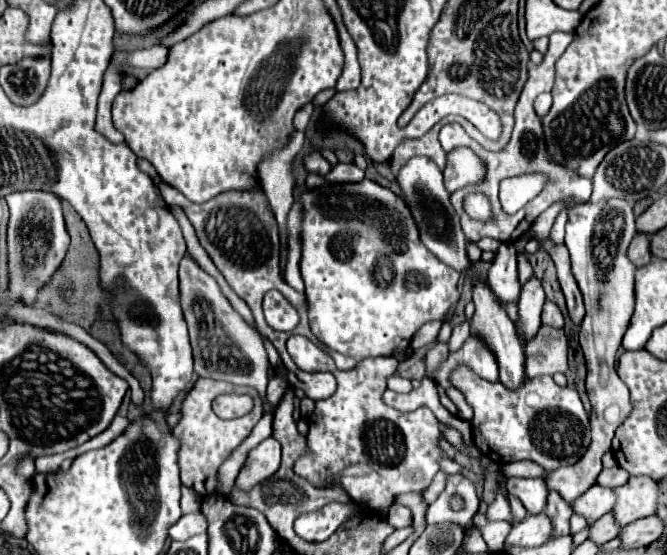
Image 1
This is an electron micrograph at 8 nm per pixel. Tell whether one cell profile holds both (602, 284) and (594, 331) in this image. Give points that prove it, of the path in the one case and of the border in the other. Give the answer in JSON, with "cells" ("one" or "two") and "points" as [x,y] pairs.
{"cells":"one","points":[[593,302]]}

